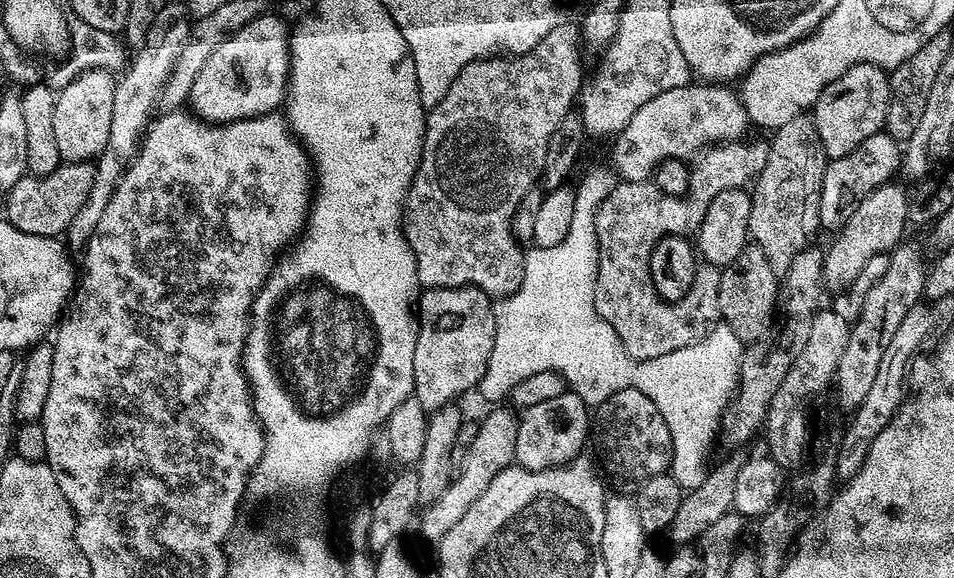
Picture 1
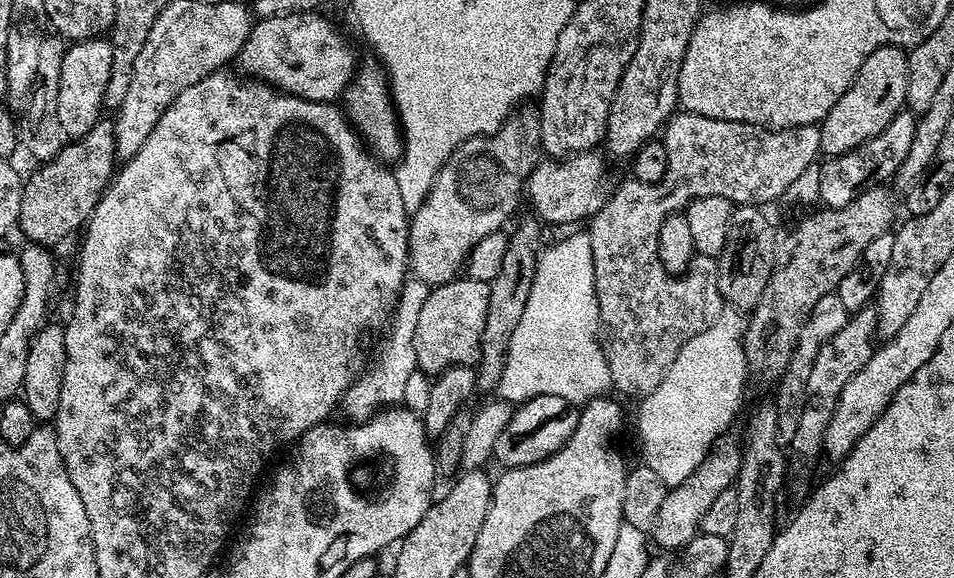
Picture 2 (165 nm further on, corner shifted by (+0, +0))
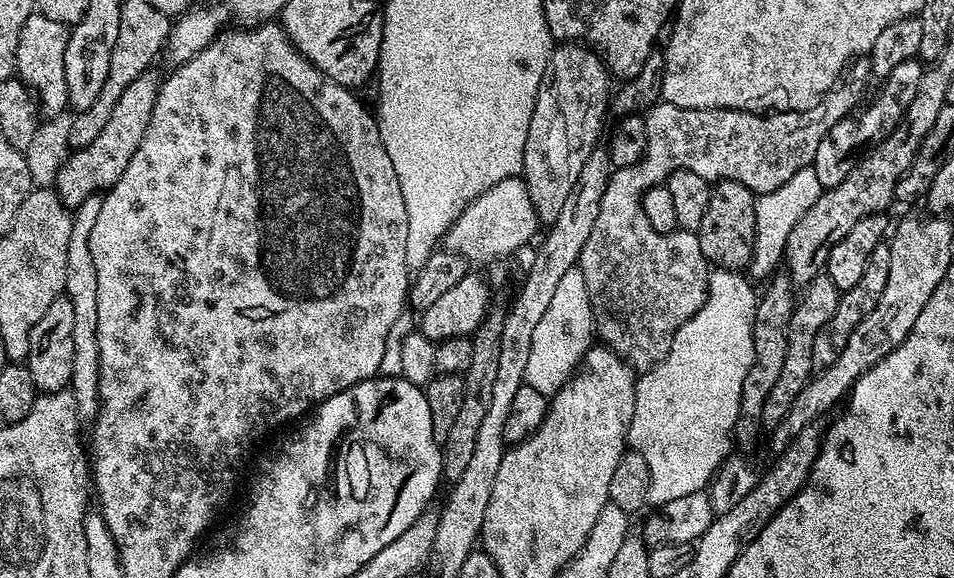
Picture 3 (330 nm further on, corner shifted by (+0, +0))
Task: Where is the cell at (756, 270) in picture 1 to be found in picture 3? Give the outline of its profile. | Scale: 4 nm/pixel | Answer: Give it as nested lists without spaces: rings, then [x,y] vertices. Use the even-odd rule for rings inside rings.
[[[721,180],[712,188],[699,230],[702,254],[720,270],[744,270],[751,265],[756,241],[756,196],[742,182]]]

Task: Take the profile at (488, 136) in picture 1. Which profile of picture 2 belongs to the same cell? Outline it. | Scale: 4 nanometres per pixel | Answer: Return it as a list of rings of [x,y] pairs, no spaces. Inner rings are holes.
[[[523,108],[513,111],[504,125],[492,135],[471,136],[469,140],[462,142],[456,147],[452,157],[438,170],[427,198],[419,210],[410,216],[408,263],[411,275],[415,279],[426,282],[429,286],[457,279],[475,244],[490,233],[501,231],[508,216],[517,215],[516,207],[519,206],[520,200],[522,204],[522,193],[525,191],[528,175],[536,169],[536,165],[542,159],[539,115],[533,109],[531,112],[530,109]]]

